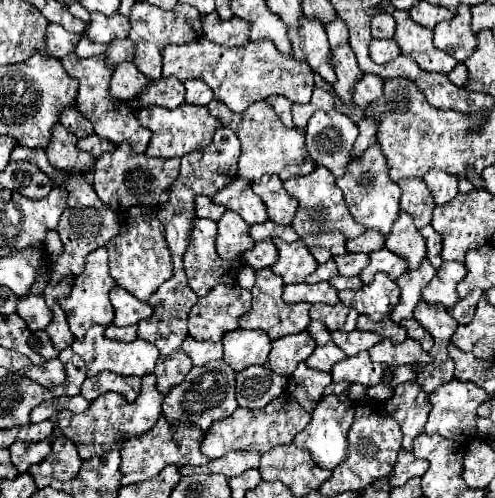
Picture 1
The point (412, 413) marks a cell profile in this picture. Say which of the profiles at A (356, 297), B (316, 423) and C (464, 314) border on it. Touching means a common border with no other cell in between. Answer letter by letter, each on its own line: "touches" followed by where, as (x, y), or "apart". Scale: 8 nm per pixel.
A: apart
B: apart
C: apart

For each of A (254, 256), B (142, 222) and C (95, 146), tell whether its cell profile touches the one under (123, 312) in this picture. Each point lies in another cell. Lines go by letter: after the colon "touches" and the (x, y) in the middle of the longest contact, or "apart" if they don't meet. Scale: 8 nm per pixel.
A: apart
B: touches (131, 293)
C: apart

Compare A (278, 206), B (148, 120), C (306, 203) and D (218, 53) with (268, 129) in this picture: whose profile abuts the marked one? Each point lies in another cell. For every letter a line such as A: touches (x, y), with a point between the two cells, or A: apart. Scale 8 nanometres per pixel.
A: touches (269, 174)
B: touches (214, 116)
C: touches (300, 175)
D: touches (232, 109)

